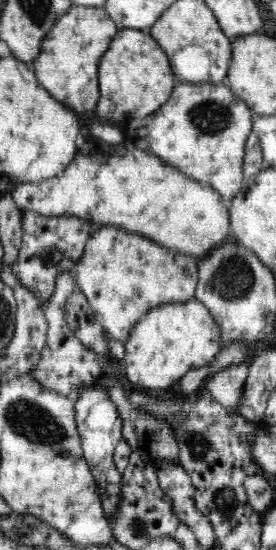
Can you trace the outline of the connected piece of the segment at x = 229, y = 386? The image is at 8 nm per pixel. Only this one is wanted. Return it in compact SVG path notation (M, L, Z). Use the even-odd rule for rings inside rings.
M248 363L231 365L229 368L215 373L203 384L202 391L211 395L228 411L239 410L244 384L248 375Z

